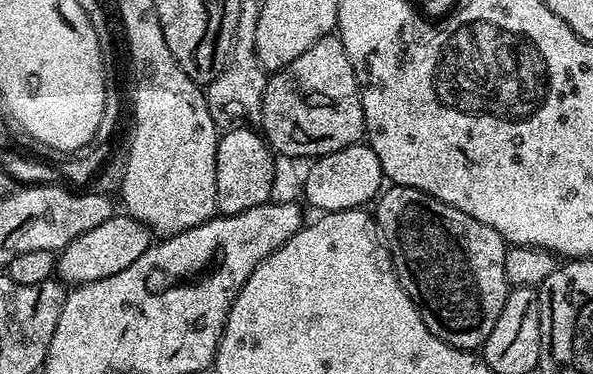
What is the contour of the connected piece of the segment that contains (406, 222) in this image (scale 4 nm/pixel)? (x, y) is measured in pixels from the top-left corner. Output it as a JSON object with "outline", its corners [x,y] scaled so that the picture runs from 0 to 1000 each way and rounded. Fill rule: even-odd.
{"outline":[[[659,495],[639,516],[636,551],[637,623],[654,671],[661,719],[681,781],[702,813],[715,866],[755,922],[804,939],[823,909],[830,877],[836,877],[836,856],[843,856],[843,834],[853,810],[857,757],[850,695],[857,650],[823,610],[823,599],[809,599],[809,588],[796,588],[796,578],[702,503]]]}

